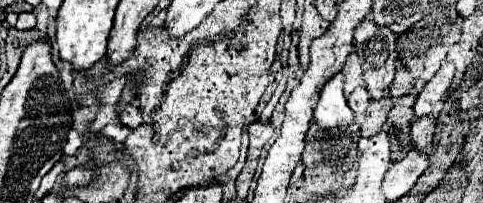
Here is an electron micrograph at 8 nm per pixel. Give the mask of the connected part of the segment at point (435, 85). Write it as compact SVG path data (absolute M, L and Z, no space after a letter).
M444 62L442 68L434 74L434 78L430 82L426 82L426 86L422 88L422 92L418 94L418 100L414 104L416 116L426 116L426 114L440 110L440 106L446 100L446 92L452 84L454 72L456 72L456 66L452 62Z

